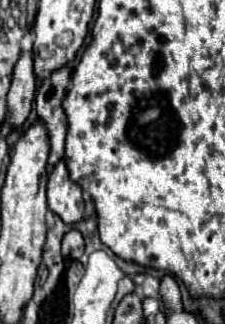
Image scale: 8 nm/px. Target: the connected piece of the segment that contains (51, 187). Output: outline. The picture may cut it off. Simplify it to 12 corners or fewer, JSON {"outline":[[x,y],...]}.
{"outline":[[66,157],[48,177],[48,207],[66,223],[84,215]]}

